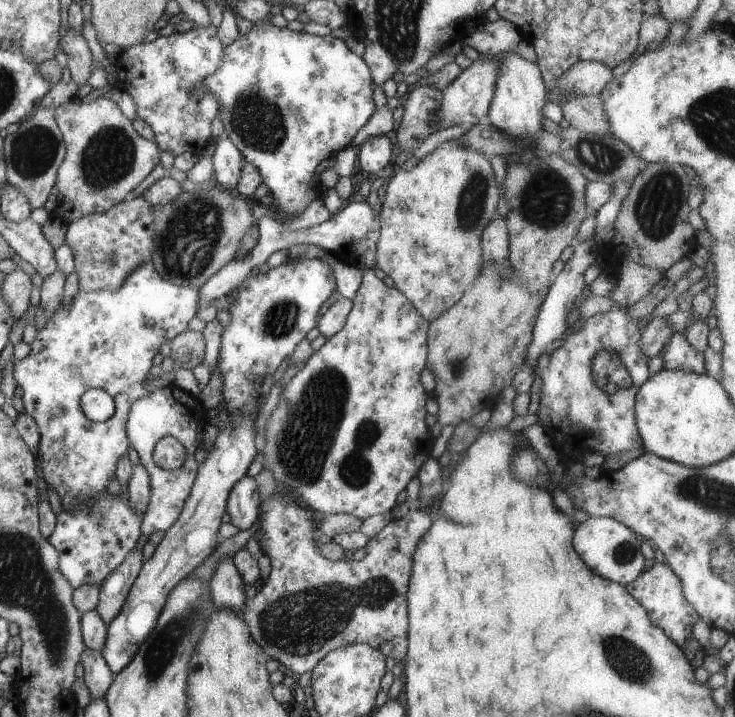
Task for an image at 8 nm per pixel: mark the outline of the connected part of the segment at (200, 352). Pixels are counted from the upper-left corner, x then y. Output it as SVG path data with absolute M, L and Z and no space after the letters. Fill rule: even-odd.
M186 329L169 341L170 358L173 368L190 368L197 366L204 357L204 338L201 332Z

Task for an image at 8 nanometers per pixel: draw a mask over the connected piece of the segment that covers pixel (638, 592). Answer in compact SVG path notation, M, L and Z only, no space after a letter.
M656 560L648 563L643 572L626 584L627 594L634 598L650 615L650 621L658 626L678 647L683 656L687 658L691 668L699 668L705 655L704 650L691 635L691 628L697 620L703 616L693 608L693 604L687 601L687 597L681 592L678 576L663 562Z

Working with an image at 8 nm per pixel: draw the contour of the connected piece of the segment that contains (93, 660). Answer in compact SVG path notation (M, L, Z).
M83 648L79 662L83 664L82 678L89 691L89 700L104 697L114 676L100 651Z

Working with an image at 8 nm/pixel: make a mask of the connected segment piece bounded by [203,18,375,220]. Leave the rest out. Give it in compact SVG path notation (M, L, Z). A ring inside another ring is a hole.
M268 18L255 22L247 34L238 35L237 40L233 40L229 46L223 47L219 70L215 74L207 76L203 84L205 84L203 88L209 90L211 94L215 94L217 98L218 115L220 116L222 128L227 134L228 139L236 146L244 161L257 169L261 177L261 182L269 188L269 194L273 198L272 211L279 217L289 220L300 215L311 200L321 196L323 193L323 190L319 186L319 181L312 181L315 166L321 160L327 160L327 158L333 157L336 152L343 150L353 140L353 136L357 134L357 130L375 112L373 99L371 99L373 86L371 84L369 68L367 68L367 65L361 60L360 56L349 51L343 39L336 39L330 35L318 36L301 31L291 31L287 27L277 28L269 22Z

